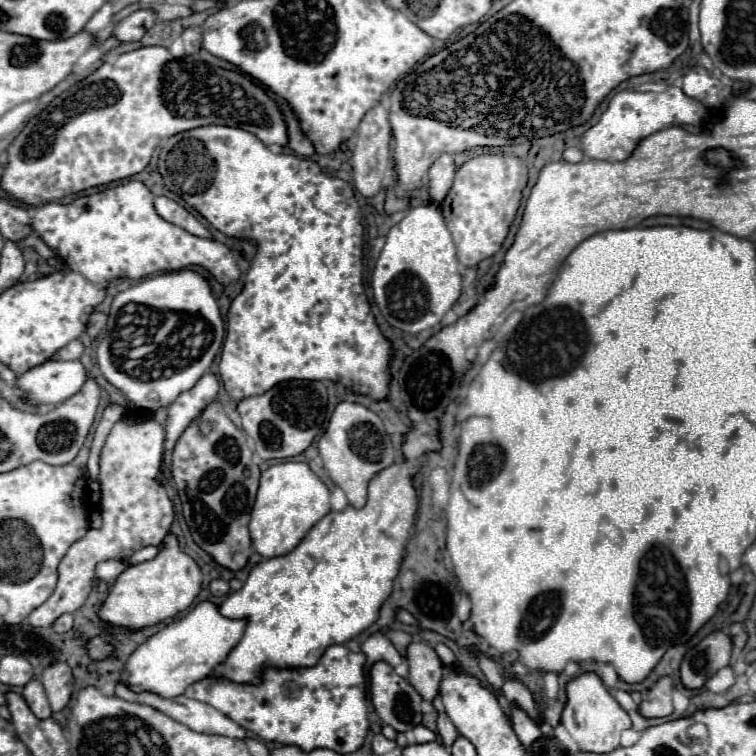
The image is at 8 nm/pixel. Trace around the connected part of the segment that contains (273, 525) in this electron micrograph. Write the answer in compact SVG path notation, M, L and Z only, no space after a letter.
M280 462L262 472L252 520L248 524L254 550L262 558L278 558L292 552L306 532L328 512L330 490L304 462Z

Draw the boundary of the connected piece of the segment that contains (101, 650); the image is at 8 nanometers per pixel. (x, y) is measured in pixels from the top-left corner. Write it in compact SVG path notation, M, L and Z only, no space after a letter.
M98 636L98 638L92 638L92 640L88 642L88 652L90 652L90 658L102 660L102 658L106 658L106 656L112 654L112 646L106 644L106 642Z

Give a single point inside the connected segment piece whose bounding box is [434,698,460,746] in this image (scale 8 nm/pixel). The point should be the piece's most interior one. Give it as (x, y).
(448, 734)

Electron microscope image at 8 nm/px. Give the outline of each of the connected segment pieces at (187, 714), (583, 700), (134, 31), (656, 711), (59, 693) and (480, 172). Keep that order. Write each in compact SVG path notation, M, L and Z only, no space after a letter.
M124 684L116 686L116 696L124 698L124 700L136 700L136 702L148 704L148 706L168 714L170 718L178 720L180 724L188 726L194 732L220 734L220 736L238 738L238 740L246 738L246 730L242 726L238 726L234 720L226 718L222 712L214 710L212 706L208 706L204 702L198 702L198 700L190 700L186 696L178 696L178 698L166 700L166 698L158 698L156 694L150 694L150 692L134 694Z
M582 674L566 686L566 696L568 702L562 712L562 724L576 740L580 750L592 754L606 754L616 750L620 746L622 730L628 730L632 724L630 716L620 708L620 704L614 700L612 692L602 684L602 680L596 674Z
M136 10L128 18L120 20L114 28L114 38L118 42L138 42L156 24L152 10Z
M668 676L660 678L642 698L640 714L644 718L664 718L674 712L672 708L672 680Z
M56 662L54 666L48 666L42 672L40 682L44 684L52 712L60 712L70 702L72 696L72 688L74 688L72 670L64 662Z
M486 154L486 158L482 158L482 156L470 158L462 168L456 170L452 190L448 192L442 208L444 208L446 224L450 224L450 232L452 232L456 250L458 250L458 260L464 266L478 266L482 260L494 256L502 248L502 244L510 232L510 226L516 218L516 212L520 208L522 190L526 188L526 184L528 184L528 166L522 158L516 158L516 156Z

